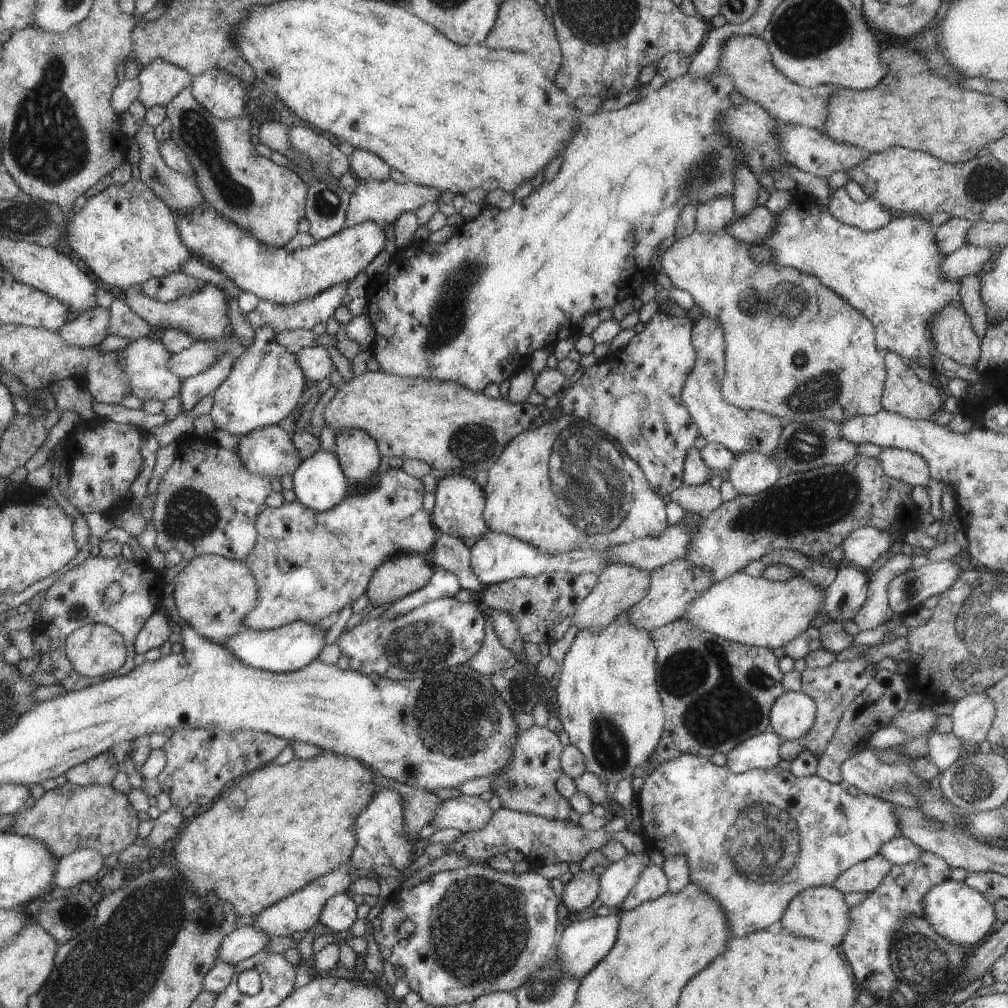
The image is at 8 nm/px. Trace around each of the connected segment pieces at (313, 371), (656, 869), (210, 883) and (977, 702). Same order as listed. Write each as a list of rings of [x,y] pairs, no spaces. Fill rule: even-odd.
[[[322,345],[291,349],[290,351],[295,352],[296,363],[300,366],[308,381],[320,381],[331,374],[334,366],[331,363],[329,354]]]
[[[647,864],[639,873],[634,887],[620,902],[619,909],[621,911],[634,909],[637,905],[641,905],[643,901],[661,897],[667,891],[668,878],[665,871],[657,865]]]
[[[330,751],[308,759],[293,758],[284,765],[269,763],[267,766],[262,766],[253,773],[248,773],[246,776],[241,777],[238,783],[227,786],[210,807],[198,811],[187,821],[178,836],[179,842],[175,844],[175,848],[172,851],[172,860],[176,862],[176,871],[179,874],[183,873],[186,879],[192,882],[195,890],[200,895],[215,891],[220,899],[232,902],[240,915],[245,916],[247,914],[255,917],[261,914],[263,909],[273,905],[274,902],[281,901],[282,898],[297,892],[325,873],[337,869],[342,863],[349,862],[350,854],[353,852],[357,841],[354,834],[354,822],[358,814],[372,800],[376,790],[379,790],[379,788],[377,788],[377,784],[374,782],[374,774],[371,772],[370,767],[360,763],[357,759],[336,755]]]
[[[985,693],[966,694],[951,710],[950,732],[962,742],[985,747],[986,732],[992,723],[994,712],[994,702]]]

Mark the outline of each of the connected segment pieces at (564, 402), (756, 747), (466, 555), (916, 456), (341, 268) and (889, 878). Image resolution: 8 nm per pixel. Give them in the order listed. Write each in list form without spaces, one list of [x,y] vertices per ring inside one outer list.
[[[655,312],[644,330],[635,333],[627,346],[616,350],[610,358],[585,367],[579,379],[570,388],[557,394],[559,410],[581,422],[591,423],[609,438],[617,439],[623,452],[643,469],[647,482],[661,496],[671,494],[682,485],[682,470],[686,453],[700,434],[690,411],[682,402],[682,390],[691,369],[696,364],[696,350],[692,340],[692,320],[687,316],[674,317],[665,312]]]
[[[767,731],[750,736],[726,754],[726,764],[733,772],[773,768],[779,762],[781,740]]]
[[[443,534],[431,548],[427,557],[429,565],[434,569],[443,569],[458,578],[459,588],[469,592],[479,592],[485,588],[474,577],[470,567],[470,549],[459,537]]]
[[[884,447],[877,458],[882,463],[882,469],[888,476],[903,481],[909,486],[919,485],[925,488],[930,479],[926,460],[919,453]]]
[[[205,201],[194,211],[177,216],[183,242],[192,250],[193,256],[219,268],[243,291],[254,294],[260,301],[276,305],[293,304],[334,284],[349,283],[383,250],[386,241],[383,224],[365,221],[343,227],[307,248],[288,252],[283,247],[263,244],[250,231],[224,217]]]
[[[923,851],[916,861],[893,865],[880,885],[871,891],[871,894],[854,907],[851,906],[851,922],[848,922],[848,932],[842,938],[839,948],[843,956],[850,962],[851,970],[863,984],[861,991],[869,992],[876,998],[877,990],[896,990],[898,979],[895,978],[889,967],[889,940],[894,932],[903,924],[907,915],[922,916],[922,898],[927,890],[938,882],[948,878],[950,867],[938,855]]]

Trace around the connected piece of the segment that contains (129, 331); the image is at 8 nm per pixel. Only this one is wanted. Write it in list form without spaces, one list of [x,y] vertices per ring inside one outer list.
[[[114,299],[110,306],[110,311],[111,318],[108,335],[117,335],[136,341],[143,337],[149,337],[151,330],[156,329],[155,325],[139,316],[139,313],[136,313],[127,304],[126,299]]]

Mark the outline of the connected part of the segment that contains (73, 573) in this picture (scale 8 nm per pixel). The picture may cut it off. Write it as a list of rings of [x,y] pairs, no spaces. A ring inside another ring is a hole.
[[[100,554],[97,557],[89,557],[81,564],[68,570],[55,580],[55,583],[48,590],[45,590],[44,602],[39,605],[36,612],[39,612],[41,621],[47,626],[45,633],[50,635],[52,639],[49,653],[53,674],[68,692],[99,684],[101,681],[112,677],[125,676],[136,667],[135,639],[147,620],[161,607],[164,584],[164,575],[144,562],[130,561],[123,558],[122,555],[108,559]],[[114,582],[120,582],[123,585],[124,595],[121,602],[108,605],[104,596],[109,586]],[[91,623],[107,623],[123,634],[126,640],[128,657],[119,670],[88,678],[77,674],[73,670],[71,660],[67,658],[67,652],[65,652],[65,640],[67,640],[69,634],[74,633],[79,627]]]

